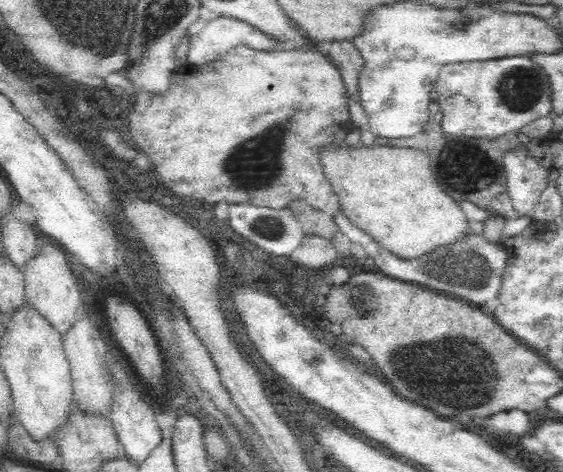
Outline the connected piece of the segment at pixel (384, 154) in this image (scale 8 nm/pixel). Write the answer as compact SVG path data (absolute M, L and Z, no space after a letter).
M335 139L335 143L323 145L319 151L319 161L325 177L329 179L335 195L339 195L341 213L347 217L351 225L361 229L365 235L369 235L379 247L383 245L389 249L395 257L411 259L427 253L427 249L433 249L441 243L453 243L455 237L465 235L469 229L465 223L469 221L465 213L457 207L459 203L447 195L431 169L431 159L427 153L411 147L389 147L373 143L371 147L359 143L359 145L347 145L345 141Z

